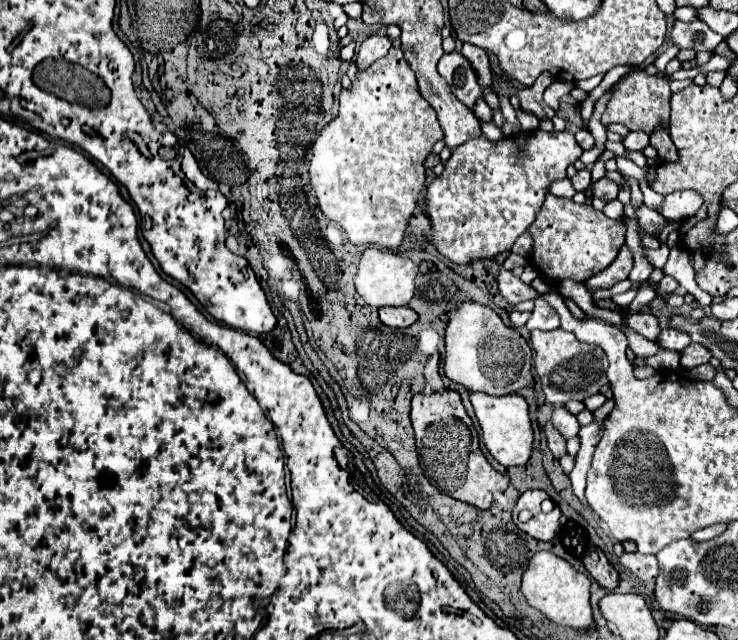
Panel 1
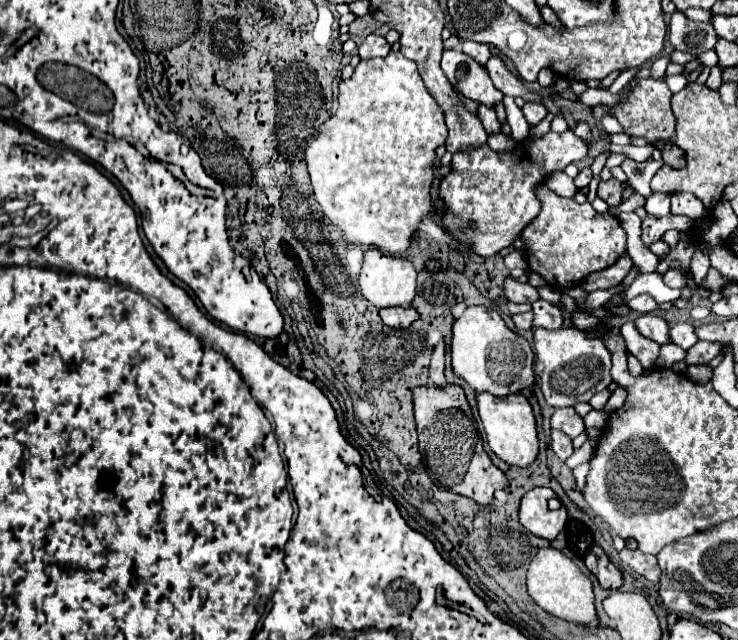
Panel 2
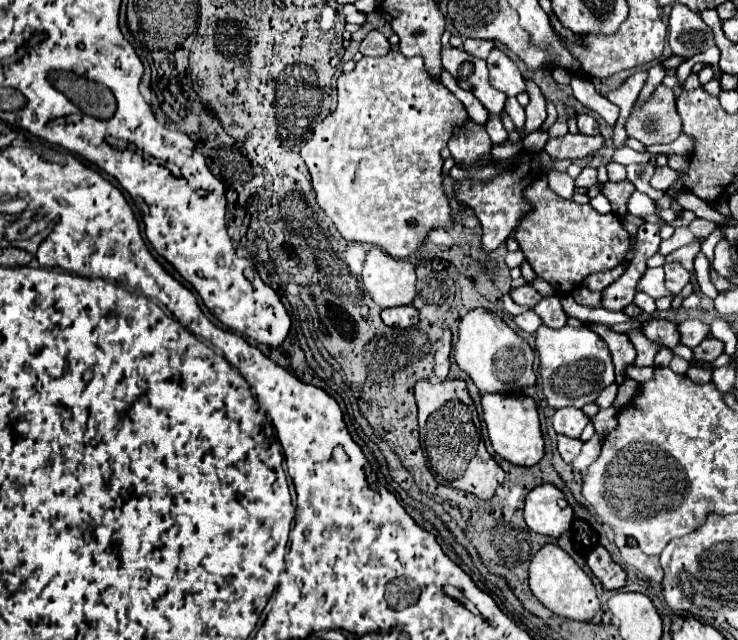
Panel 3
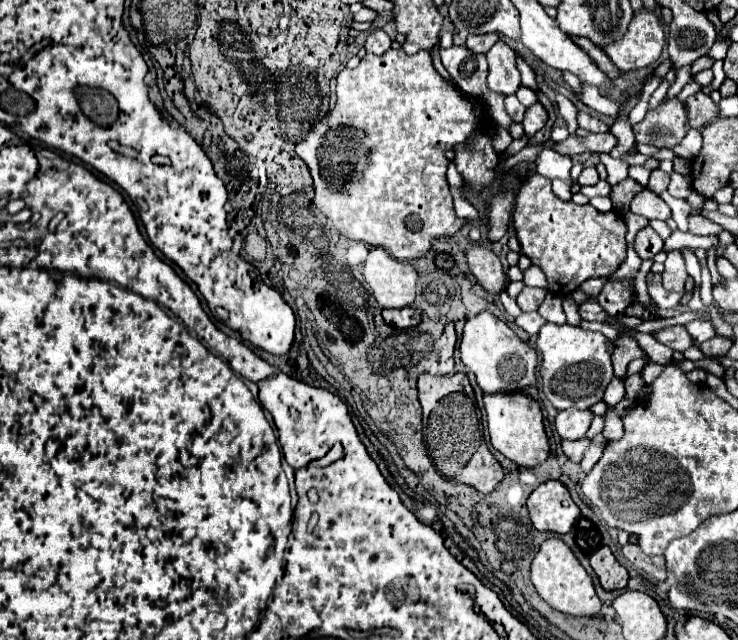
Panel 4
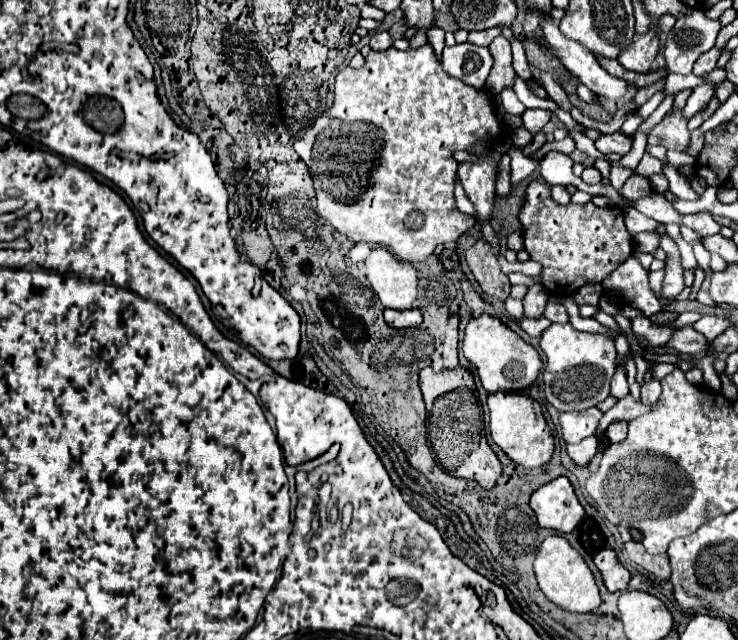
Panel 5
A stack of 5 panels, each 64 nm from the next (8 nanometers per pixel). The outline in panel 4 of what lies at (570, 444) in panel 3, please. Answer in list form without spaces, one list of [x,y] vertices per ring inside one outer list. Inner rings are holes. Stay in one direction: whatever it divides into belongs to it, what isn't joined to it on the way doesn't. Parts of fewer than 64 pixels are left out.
[[[584,438],[584,440],[574,440],[574,442],[570,442],[570,440],[562,440],[562,452],[566,454],[566,458],[568,460],[572,460],[572,462],[580,462],[580,458],[582,458],[582,454],[584,454],[584,450],[588,448],[588,440]]]

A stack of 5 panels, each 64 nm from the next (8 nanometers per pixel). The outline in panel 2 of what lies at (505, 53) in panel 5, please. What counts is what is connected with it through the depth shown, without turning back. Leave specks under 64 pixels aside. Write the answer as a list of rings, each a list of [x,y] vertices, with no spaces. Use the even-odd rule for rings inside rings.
[[[492,56],[492,58],[488,60],[488,64],[486,64],[486,70],[488,70],[494,86],[496,86],[500,92],[504,92],[506,96],[512,96],[512,98],[520,96],[520,98],[524,98],[524,102],[542,102],[542,96],[528,90],[528,88],[524,86],[524,82],[518,80],[516,74],[512,74],[512,72],[506,68],[506,64],[502,62],[500,56]]]

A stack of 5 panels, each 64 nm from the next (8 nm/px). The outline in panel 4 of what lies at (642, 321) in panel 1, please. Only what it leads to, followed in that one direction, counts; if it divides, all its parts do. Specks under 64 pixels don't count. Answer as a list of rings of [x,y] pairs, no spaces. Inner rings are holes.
[[[668,326],[668,328],[662,328],[662,330],[652,332],[652,336],[658,342],[662,342],[662,344],[666,344],[672,350],[678,350],[678,352],[682,352],[682,350],[686,350],[690,346],[696,346],[692,342],[692,338],[688,336],[688,332],[684,330],[684,326]]]

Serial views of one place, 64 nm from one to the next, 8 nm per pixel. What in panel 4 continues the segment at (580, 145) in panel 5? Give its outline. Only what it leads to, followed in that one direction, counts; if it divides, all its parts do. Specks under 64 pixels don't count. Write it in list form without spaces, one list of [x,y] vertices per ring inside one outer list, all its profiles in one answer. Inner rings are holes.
[[[556,93],[555,99],[558,113],[566,121],[569,134],[576,135],[578,128],[576,120],[577,108],[571,100],[560,93]],[[597,153],[607,170],[607,182],[613,186],[628,177],[629,165],[607,153]]]

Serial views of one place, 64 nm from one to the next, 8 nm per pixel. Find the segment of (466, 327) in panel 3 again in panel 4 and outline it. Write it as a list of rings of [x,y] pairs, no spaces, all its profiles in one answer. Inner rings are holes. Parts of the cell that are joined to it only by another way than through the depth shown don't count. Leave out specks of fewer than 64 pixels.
[[[480,312],[466,320],[462,342],[460,342],[460,360],[468,366],[478,386],[486,394],[494,392],[520,392],[526,386],[536,384],[536,352],[526,342],[522,342],[506,322],[496,318],[490,312]]]

